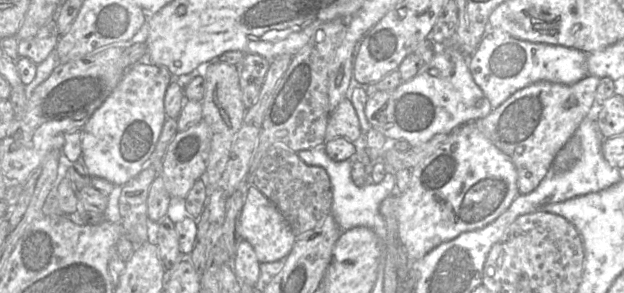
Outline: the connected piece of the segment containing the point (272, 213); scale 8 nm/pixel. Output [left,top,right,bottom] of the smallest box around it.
[240,184,297,263]

